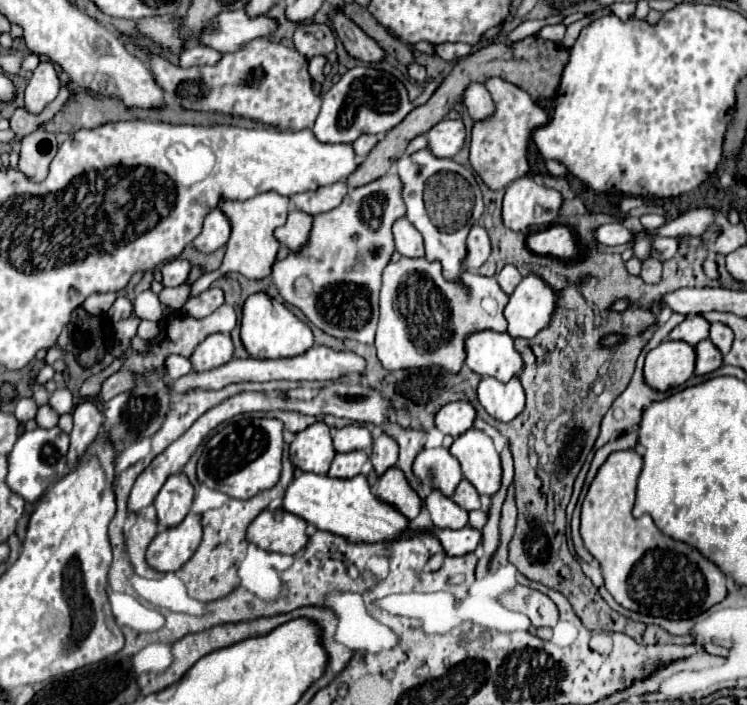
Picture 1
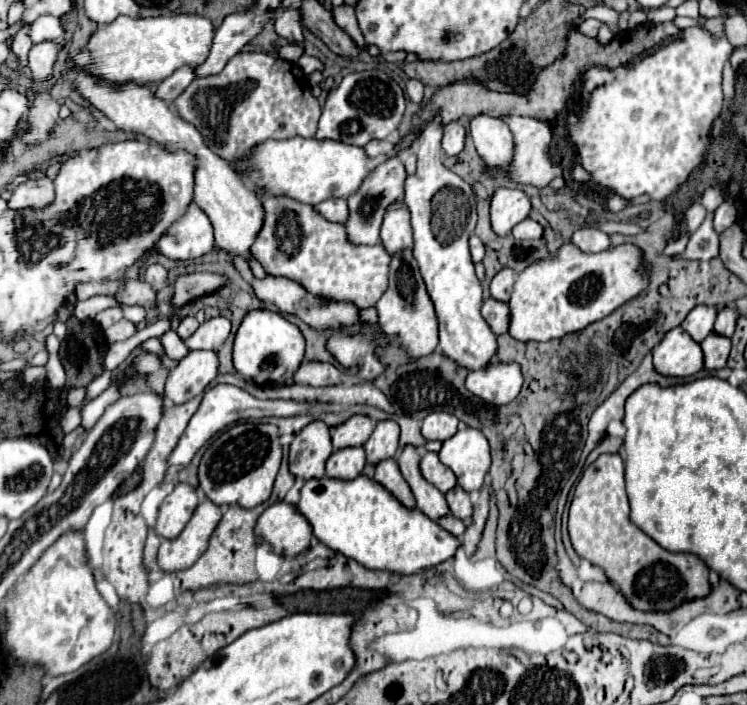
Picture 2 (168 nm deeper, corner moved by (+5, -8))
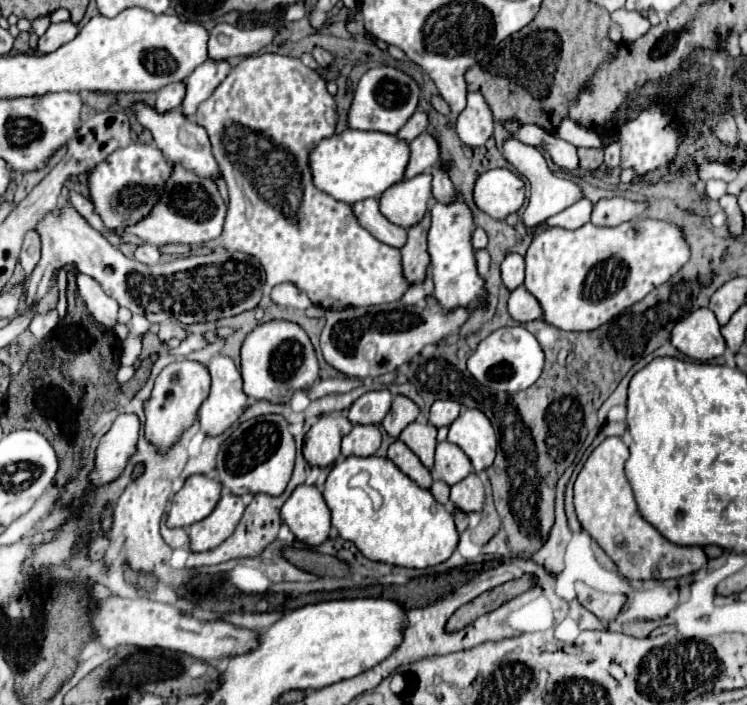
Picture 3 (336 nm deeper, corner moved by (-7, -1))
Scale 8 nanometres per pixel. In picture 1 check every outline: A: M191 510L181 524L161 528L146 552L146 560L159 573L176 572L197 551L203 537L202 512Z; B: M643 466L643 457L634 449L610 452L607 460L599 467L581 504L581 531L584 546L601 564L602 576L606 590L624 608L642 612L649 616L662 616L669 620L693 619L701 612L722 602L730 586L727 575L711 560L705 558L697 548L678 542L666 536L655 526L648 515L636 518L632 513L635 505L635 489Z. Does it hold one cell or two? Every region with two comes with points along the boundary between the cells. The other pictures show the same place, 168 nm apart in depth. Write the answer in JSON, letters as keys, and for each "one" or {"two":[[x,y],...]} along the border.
{"A":"one","B":"one"}

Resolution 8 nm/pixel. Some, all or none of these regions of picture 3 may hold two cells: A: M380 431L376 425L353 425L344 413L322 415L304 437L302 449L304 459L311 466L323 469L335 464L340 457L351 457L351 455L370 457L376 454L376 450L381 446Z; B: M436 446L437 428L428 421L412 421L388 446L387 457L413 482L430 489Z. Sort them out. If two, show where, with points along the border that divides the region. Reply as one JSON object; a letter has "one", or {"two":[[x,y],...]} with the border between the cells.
{"A":{"two":[[354,425],[340,441],[341,456]]},"B":{"two":[[397,439],[402,441],[430,470]]}}

